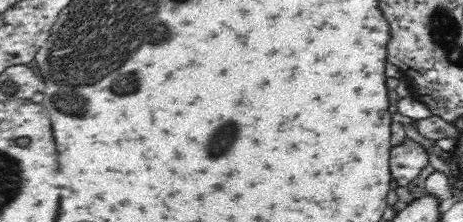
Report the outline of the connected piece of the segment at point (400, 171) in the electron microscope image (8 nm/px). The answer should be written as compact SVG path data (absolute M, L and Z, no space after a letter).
M405 138L403 142L397 146L393 146L390 152L391 156L391 176L395 179L398 186L407 186L427 164L428 155L427 151L419 143L411 140L410 138Z

